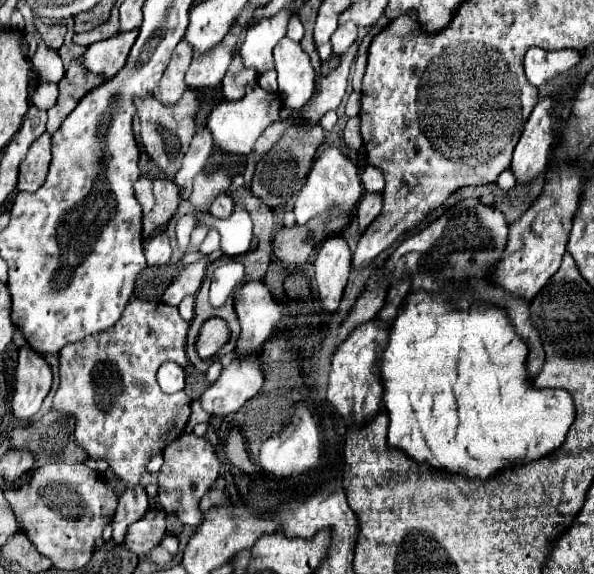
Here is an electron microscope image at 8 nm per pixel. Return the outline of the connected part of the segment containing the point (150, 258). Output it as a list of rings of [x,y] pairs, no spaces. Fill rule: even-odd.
[[[158,233],[154,237],[144,239],[144,257],[148,265],[164,265],[168,263],[170,255],[172,255],[172,247],[166,233]]]

